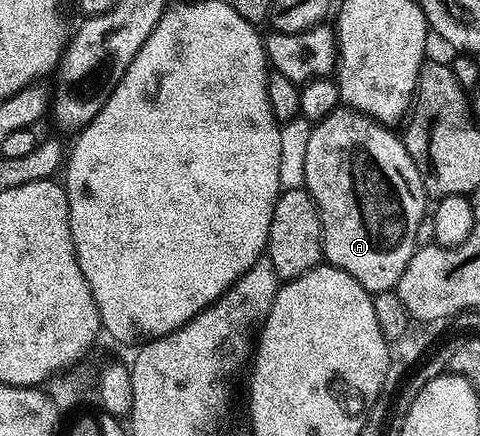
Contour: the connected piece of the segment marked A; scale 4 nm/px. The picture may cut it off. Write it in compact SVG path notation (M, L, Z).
M351 110L331 112L325 120L315 121L310 143L306 145L304 187L320 212L324 239L323 259L332 267L350 274L367 292L390 292L402 278L406 262L416 251L418 222L426 215L424 183L410 158L403 139L391 127L377 124L369 116Z

